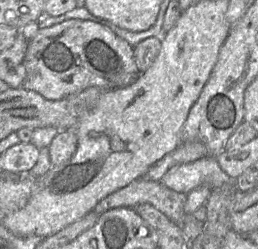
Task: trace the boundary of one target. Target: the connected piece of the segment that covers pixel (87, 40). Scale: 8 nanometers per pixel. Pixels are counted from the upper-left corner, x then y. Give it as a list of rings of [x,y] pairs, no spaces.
[[[78,19],[40,28],[28,45],[23,65],[26,77],[20,88],[35,91],[53,101],[65,99],[89,87],[104,90],[123,88],[141,74],[135,62],[133,46],[101,24]]]

